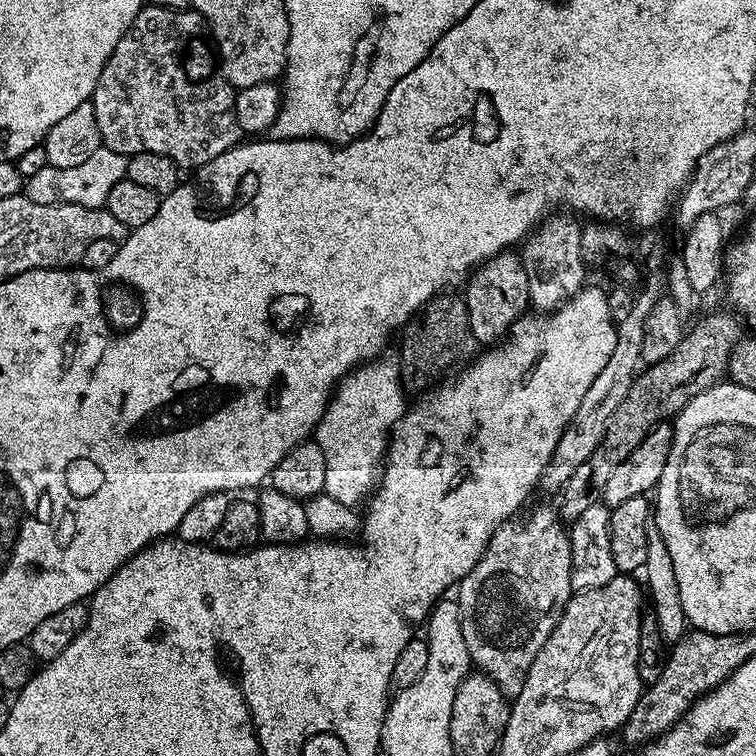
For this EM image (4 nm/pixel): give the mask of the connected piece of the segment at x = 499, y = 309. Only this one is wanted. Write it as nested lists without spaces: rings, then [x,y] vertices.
[[[509,250],[484,261],[468,277],[466,287],[462,292],[462,299],[466,302],[473,341],[477,345],[484,344],[480,346],[492,346],[503,340],[512,331],[513,324],[530,308],[528,279],[519,255]]]

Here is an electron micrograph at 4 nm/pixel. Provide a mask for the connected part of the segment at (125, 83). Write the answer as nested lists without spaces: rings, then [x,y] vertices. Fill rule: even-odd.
[[[149,3],[138,14],[138,18],[134,18],[130,30],[126,30],[126,34],[122,34],[118,46],[114,46],[114,54],[110,54],[110,58],[94,86],[94,94],[90,103],[94,106],[94,118],[98,118],[98,134],[103,147],[114,150],[114,154],[122,154],[126,157],[137,156],[143,152],[162,154],[166,158],[170,158],[181,169],[195,170],[206,162],[218,158],[218,154],[236,147],[241,139],[242,133],[236,124],[236,93],[237,89],[233,88],[218,70],[217,57],[206,39],[204,19],[194,10],[166,10],[162,6],[154,6]]]

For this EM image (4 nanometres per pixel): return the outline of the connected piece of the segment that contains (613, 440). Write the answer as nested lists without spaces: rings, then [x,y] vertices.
[[[731,311],[728,312],[708,316],[693,328],[691,325],[670,358],[662,358],[662,362],[647,365],[636,377],[626,398],[622,398],[618,410],[614,410],[606,426],[606,434],[602,442],[598,442],[598,450],[594,450],[594,454],[590,454],[590,458],[586,458],[586,462],[578,466],[578,470],[574,470],[574,474],[570,474],[564,483],[558,503],[561,521],[576,520],[578,514],[583,514],[588,507],[601,503],[606,482],[610,482],[610,474],[614,474],[614,466],[626,462],[630,453],[638,450],[638,442],[646,438],[649,430],[671,421],[684,409],[686,402],[690,402],[690,398],[725,379],[728,360],[742,339],[741,321]]]

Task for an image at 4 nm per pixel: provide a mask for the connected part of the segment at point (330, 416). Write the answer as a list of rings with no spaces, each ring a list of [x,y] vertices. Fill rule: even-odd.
[[[377,358],[352,369],[336,385],[328,407],[320,417],[314,439],[326,454],[324,492],[349,506],[371,497],[382,471],[388,441],[406,411],[406,389],[400,383],[400,365],[395,359]]]

